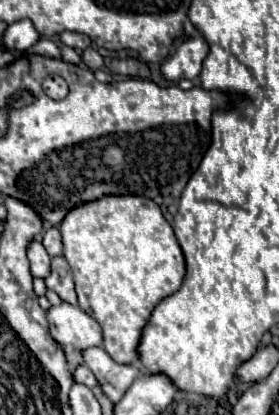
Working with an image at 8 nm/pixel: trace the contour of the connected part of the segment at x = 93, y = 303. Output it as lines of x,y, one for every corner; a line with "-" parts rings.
108,195
98,201
84,203
72,209
64,217
60,233
64,241
64,259
68,261
74,273
78,305
82,311
86,311
100,323
104,331
104,343
102,343
104,349
116,363
124,365
140,363
138,343
142,337
142,329
150,319
152,309
164,297
176,293
186,275
184,255
170,223
164,219
160,207
152,199
138,195
124,195
124,197

